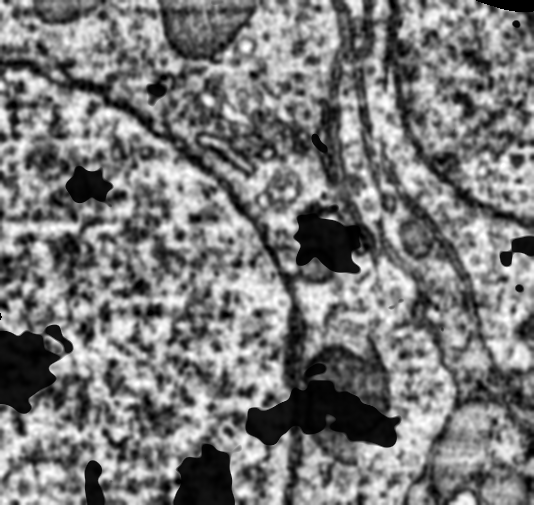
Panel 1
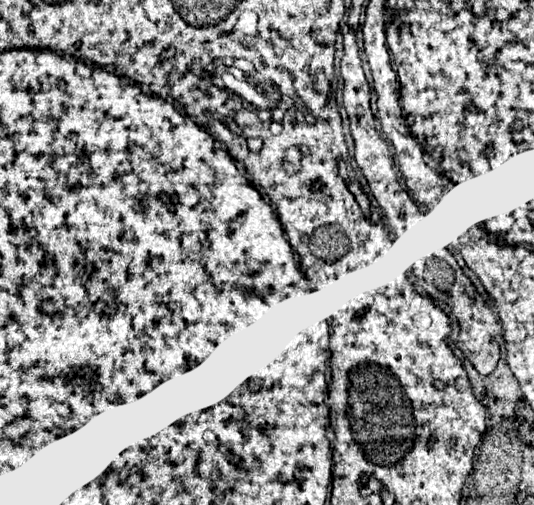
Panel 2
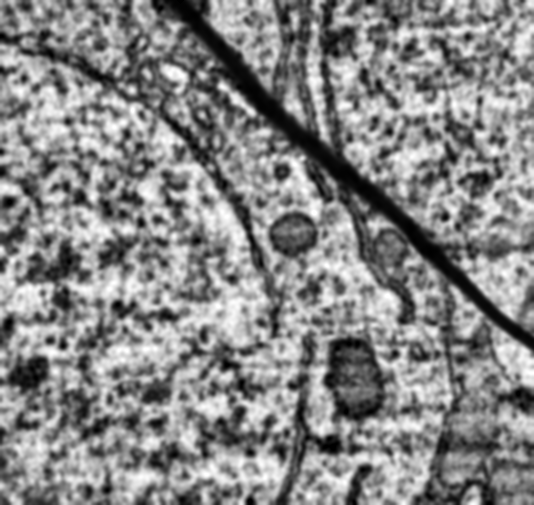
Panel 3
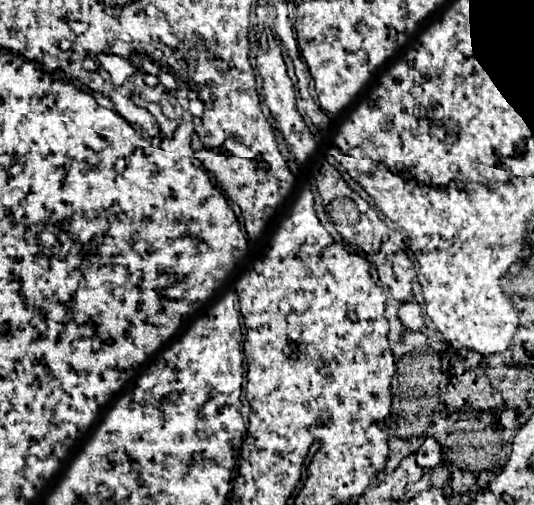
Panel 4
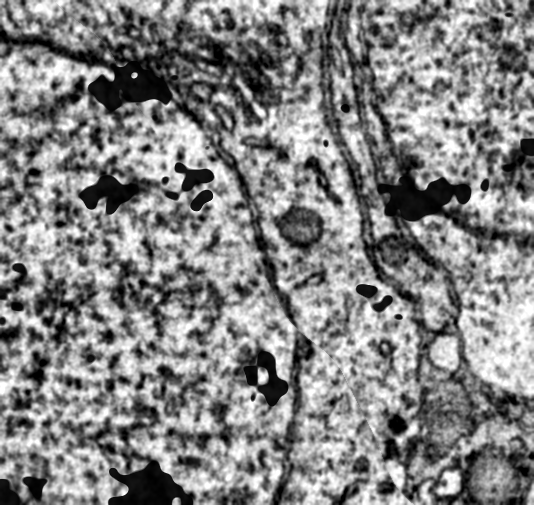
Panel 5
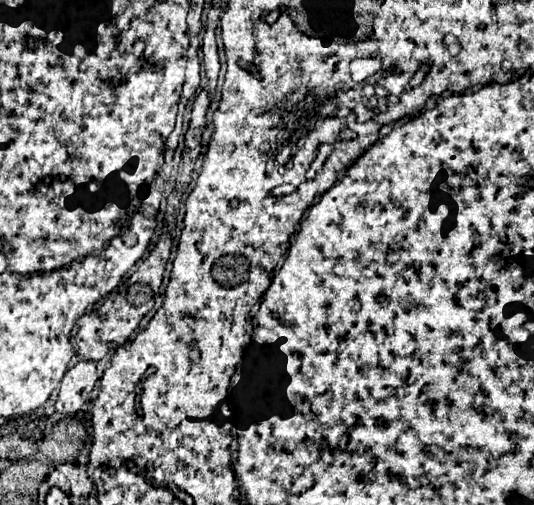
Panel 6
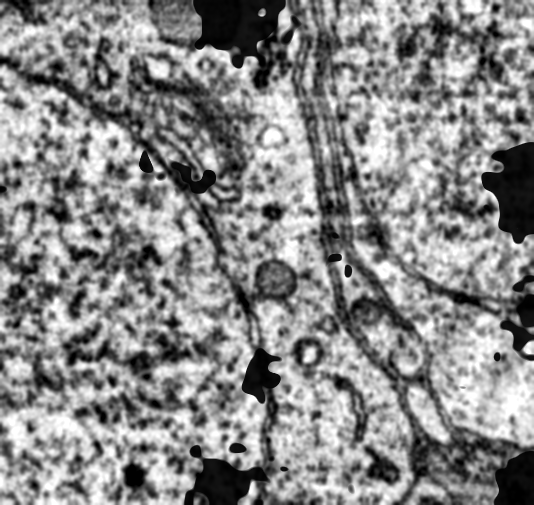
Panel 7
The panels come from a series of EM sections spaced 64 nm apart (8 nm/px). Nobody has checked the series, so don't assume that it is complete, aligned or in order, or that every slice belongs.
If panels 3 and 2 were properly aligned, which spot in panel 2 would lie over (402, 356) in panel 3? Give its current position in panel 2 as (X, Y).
(427, 388)

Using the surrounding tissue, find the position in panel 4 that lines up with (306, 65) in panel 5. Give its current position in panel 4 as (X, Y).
(237, 58)

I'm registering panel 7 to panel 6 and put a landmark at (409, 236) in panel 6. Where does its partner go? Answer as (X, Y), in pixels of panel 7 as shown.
(100, 234)

